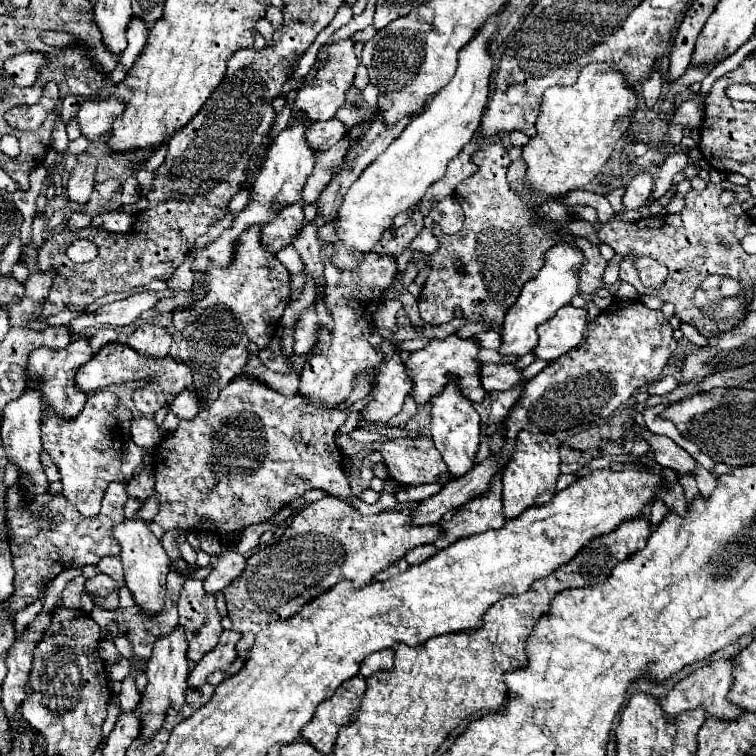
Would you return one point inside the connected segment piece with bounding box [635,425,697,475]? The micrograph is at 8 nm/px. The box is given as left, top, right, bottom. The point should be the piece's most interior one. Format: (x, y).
(669, 455)

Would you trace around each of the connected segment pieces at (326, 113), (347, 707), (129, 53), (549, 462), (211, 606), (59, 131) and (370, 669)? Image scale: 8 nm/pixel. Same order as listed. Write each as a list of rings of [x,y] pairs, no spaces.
[[[345,39],[345,41],[339,41],[335,45],[331,45],[327,49],[327,63],[317,71],[315,79],[309,81],[305,87],[301,87],[295,95],[295,101],[291,105],[291,119],[289,119],[289,127],[301,117],[299,113],[303,113],[303,121],[307,123],[315,123],[315,121],[327,121],[335,115],[335,111],[343,105],[345,101],[345,89],[351,87],[353,83],[353,75],[355,75],[355,69],[359,65],[359,59],[355,57],[355,51],[353,51],[353,41],[351,39]]]
[[[361,675],[353,677],[351,681],[345,681],[331,699],[319,705],[311,723],[307,723],[305,729],[301,729],[301,739],[315,745],[315,749],[319,749],[321,755],[329,755],[335,745],[339,727],[355,721],[355,713],[361,707],[363,693],[365,679]]]
[[[131,19],[131,23],[129,23],[129,29],[127,29],[127,41],[129,41],[129,45],[127,45],[127,49],[123,51],[123,53],[119,53],[119,61],[129,69],[133,63],[135,63],[135,59],[139,57],[139,53],[141,53],[141,49],[143,49],[143,45],[145,45],[145,39],[147,39],[147,33],[149,33],[149,27],[147,25],[143,25],[143,21],[139,21],[139,19]]]
[[[521,431],[515,441],[513,459],[503,469],[503,511],[507,519],[519,517],[525,509],[535,505],[545,505],[557,493],[557,477],[559,477],[559,441],[553,435],[539,435]]]
[[[197,579],[185,581],[179,597],[179,627],[185,631],[185,639],[189,643],[187,657],[195,663],[217,645],[219,635],[223,633],[221,617],[215,609],[215,597],[207,597],[207,593],[203,593],[203,581],[197,581]]]
[[[61,114],[57,117],[55,128],[52,134],[51,147],[57,152],[66,152],[69,146],[68,136],[66,132],[66,124]]]
[[[385,649],[385,651],[373,653],[371,657],[367,657],[367,661],[363,661],[361,675],[371,677],[373,673],[391,671],[391,669],[393,669],[393,649]]]

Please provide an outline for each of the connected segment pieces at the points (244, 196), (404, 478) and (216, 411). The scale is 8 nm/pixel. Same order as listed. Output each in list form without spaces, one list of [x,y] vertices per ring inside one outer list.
[[[239,191],[239,193],[231,199],[231,203],[229,203],[229,213],[231,213],[231,215],[239,213],[239,211],[247,205],[247,201],[249,201],[249,191]]]
[[[419,437],[419,439],[393,439],[381,445],[383,453],[383,463],[387,465],[389,477],[399,483],[401,487],[405,485],[423,485],[423,483],[435,483],[439,473],[447,471],[447,465],[443,465],[443,459],[439,457],[439,451],[435,445],[431,445],[431,437]]]
[[[233,379],[227,389],[219,393],[217,401],[203,409],[195,419],[181,421],[173,433],[163,435],[157,443],[153,453],[153,473],[157,479],[155,491],[159,497],[159,513],[153,521],[165,531],[183,529],[213,533],[217,537],[235,537],[249,525],[275,517],[283,507],[309,489],[323,489],[337,497],[349,497],[349,479],[341,467],[343,453],[335,445],[335,433],[351,411],[359,411],[372,398],[367,395],[345,411],[319,409],[317,405],[307,405],[299,395],[287,399],[255,379]]]

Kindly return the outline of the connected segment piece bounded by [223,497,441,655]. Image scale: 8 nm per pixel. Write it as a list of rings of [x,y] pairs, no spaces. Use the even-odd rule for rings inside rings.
[[[327,497],[299,511],[281,535],[247,559],[245,571],[223,589],[233,631],[241,633],[235,649],[245,655],[259,629],[273,619],[289,619],[315,597],[327,593],[339,581],[353,581],[355,589],[371,583],[373,575],[401,559],[409,549],[433,543],[439,525],[411,525],[411,509],[393,509],[377,515],[361,515],[349,503]]]

